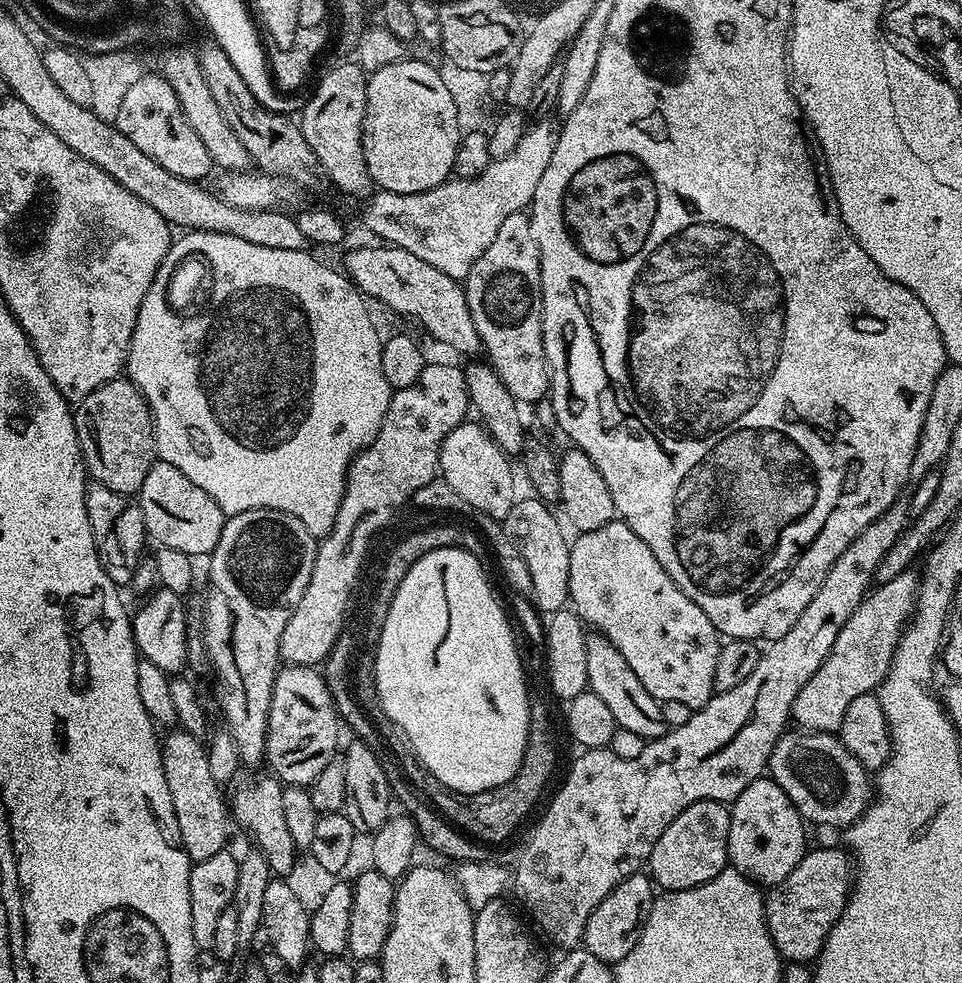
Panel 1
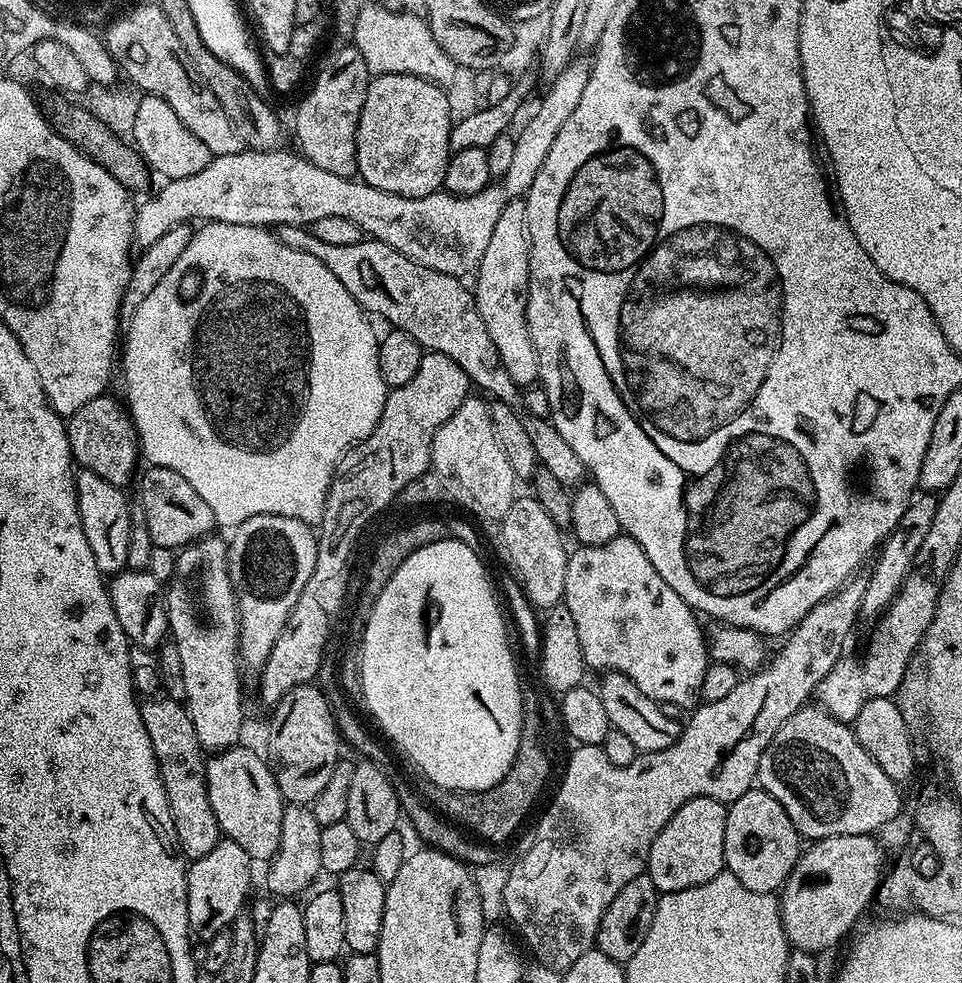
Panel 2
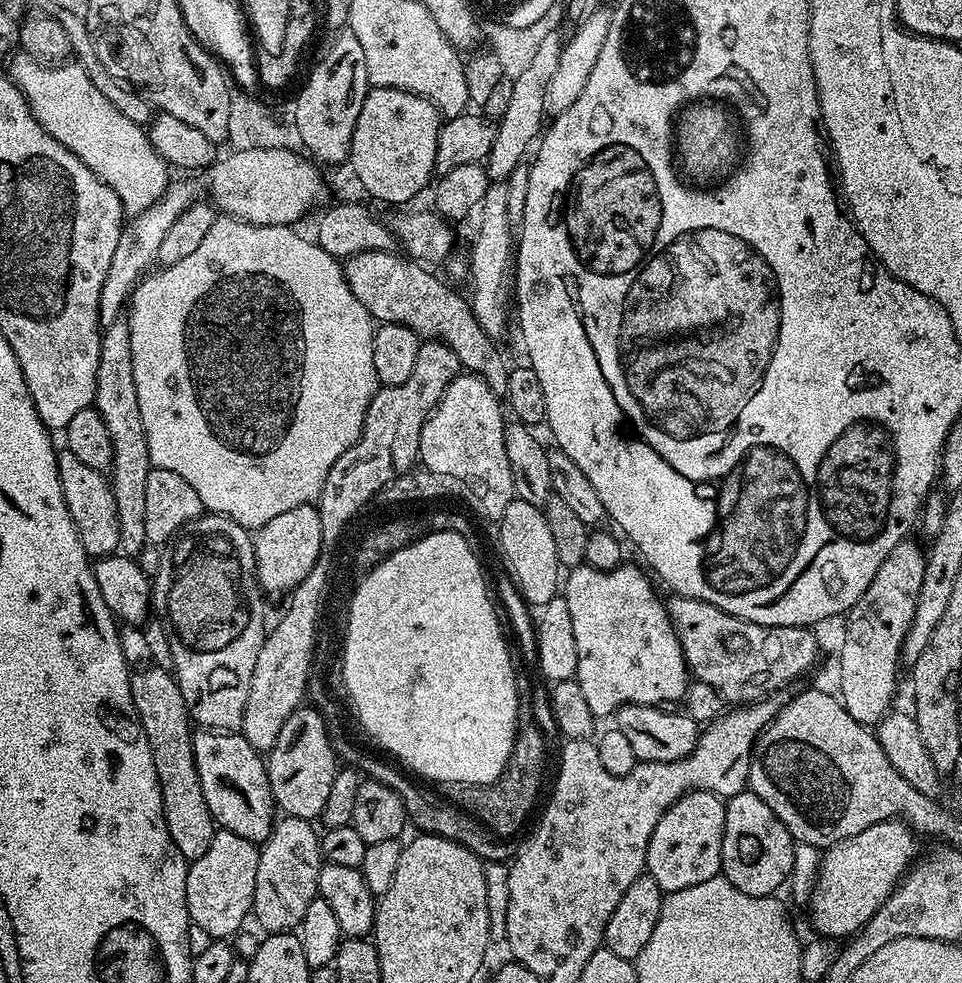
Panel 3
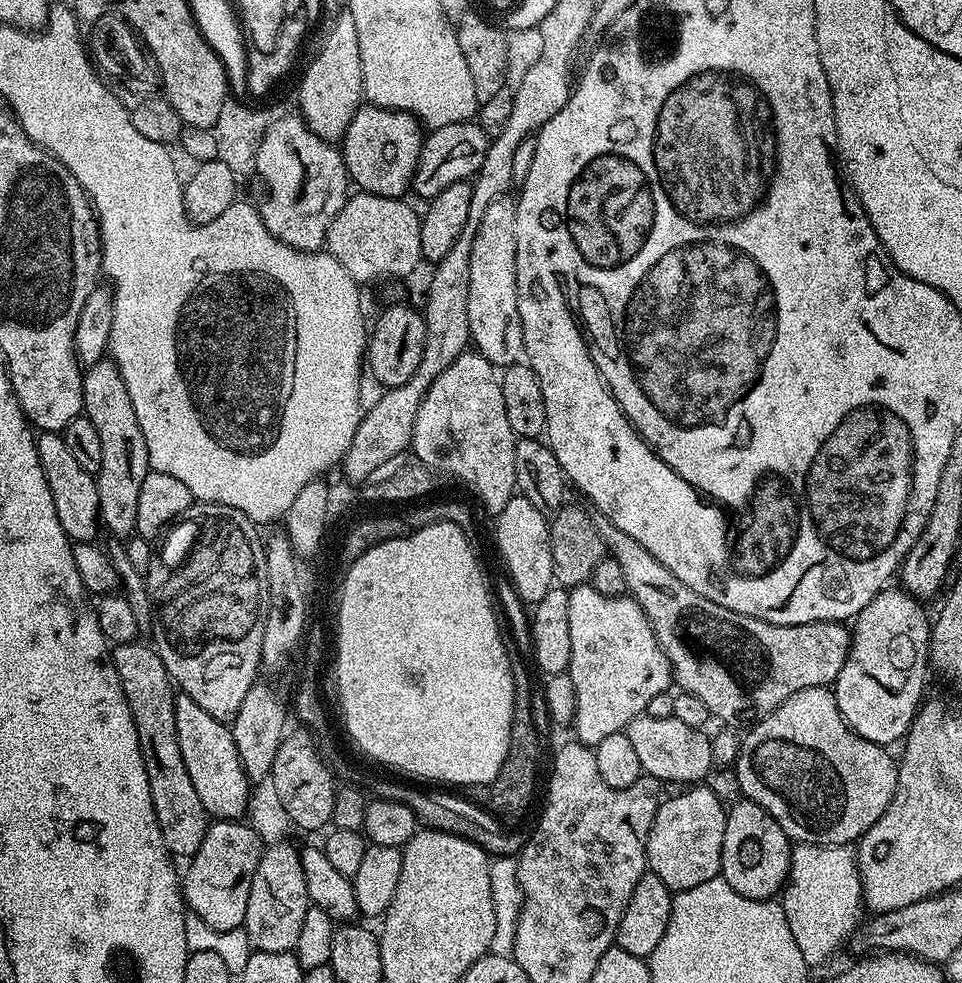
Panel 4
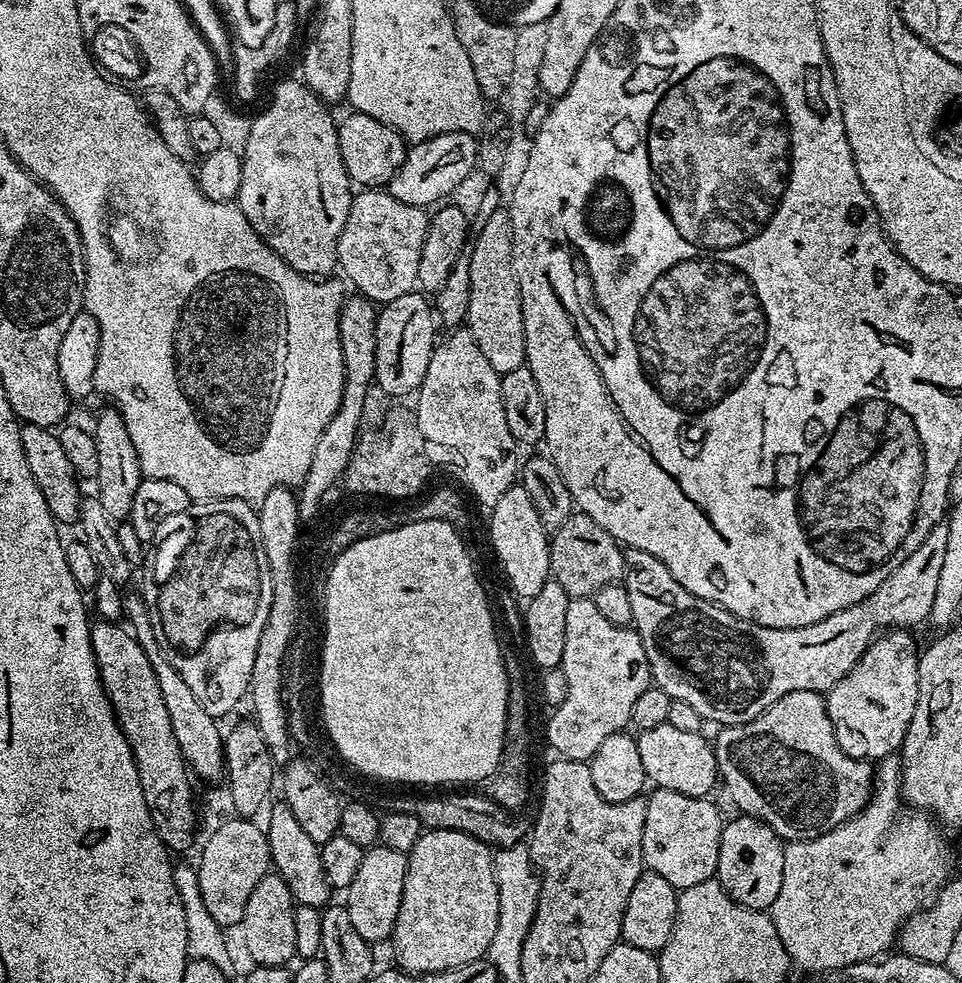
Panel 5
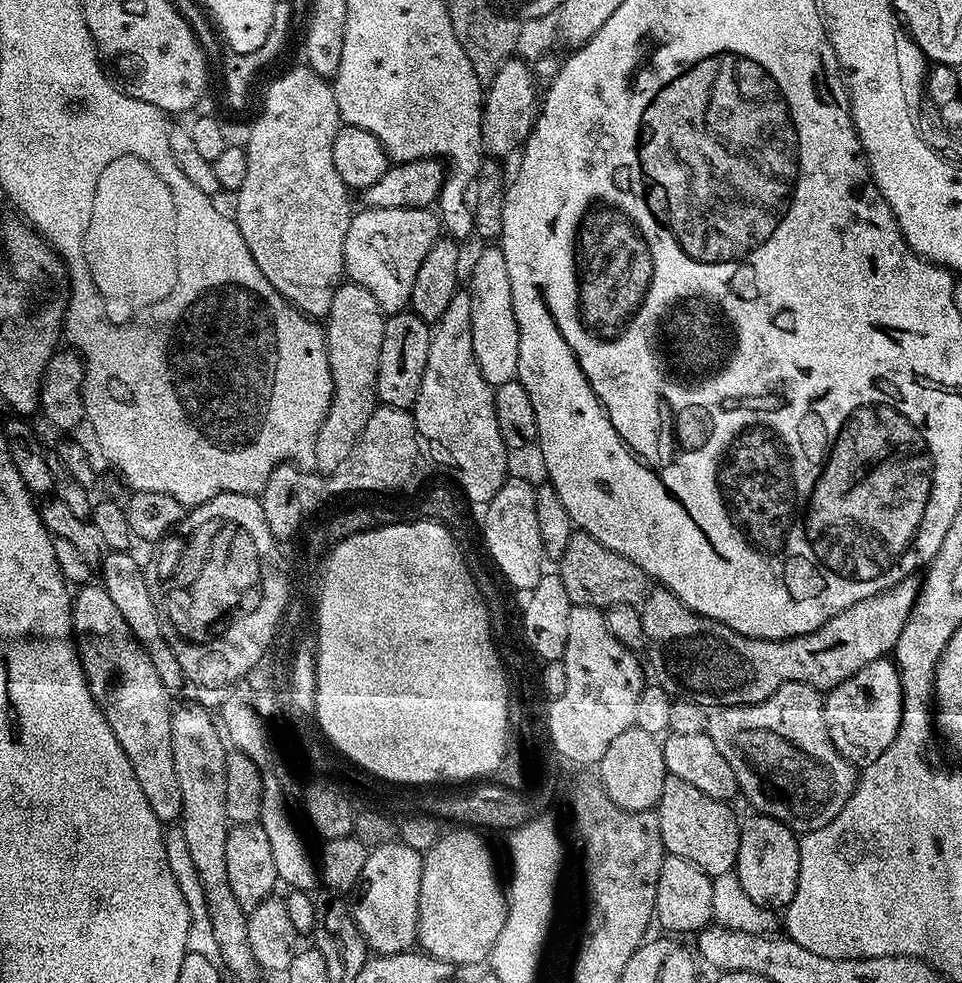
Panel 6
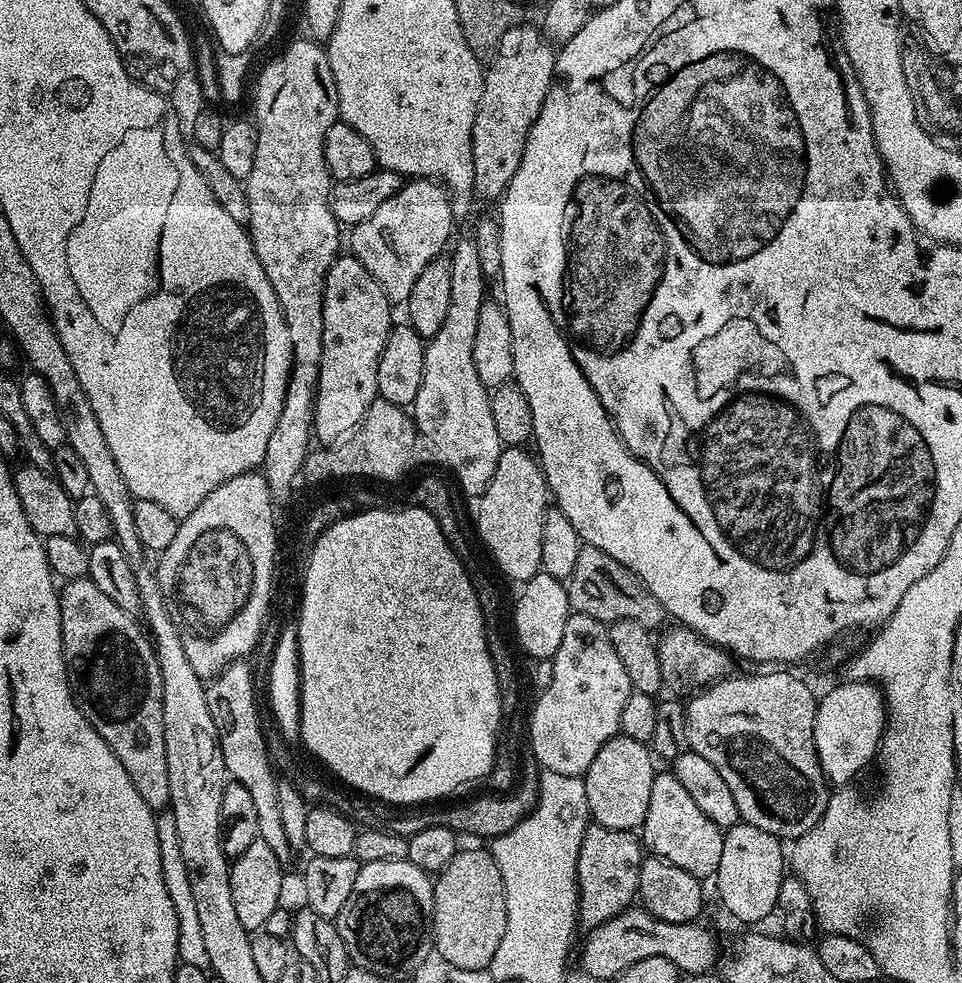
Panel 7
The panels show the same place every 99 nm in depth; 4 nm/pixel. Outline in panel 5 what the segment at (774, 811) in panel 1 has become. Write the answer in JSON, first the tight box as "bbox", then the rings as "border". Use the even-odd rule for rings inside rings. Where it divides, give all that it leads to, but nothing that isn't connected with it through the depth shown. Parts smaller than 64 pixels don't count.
{"bbox":[716,814,785,910],"border":[[[740,814],[737,817],[737,820],[729,819],[722,830],[716,876],[728,895],[742,906],[761,910],[771,909],[774,898],[778,898],[778,890],[782,890],[782,862],[784,861],[785,841],[769,824],[762,822],[756,816]]]}

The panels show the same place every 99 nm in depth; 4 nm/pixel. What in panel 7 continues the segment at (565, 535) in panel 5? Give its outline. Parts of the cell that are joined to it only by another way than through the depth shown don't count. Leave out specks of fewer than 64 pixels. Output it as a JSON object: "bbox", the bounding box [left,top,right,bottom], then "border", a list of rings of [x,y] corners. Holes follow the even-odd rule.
{"bbox":[566,544,666,630],"border":[[[584,544],[581,547],[578,554],[578,562],[574,562],[574,570],[568,576],[566,587],[568,590],[569,609],[573,613],[581,612],[586,614],[590,618],[600,621],[605,626],[612,624],[615,620],[633,620],[642,625],[643,628],[656,630],[656,627],[663,620],[666,620],[666,613],[662,602],[658,602],[658,598],[654,598],[654,594],[650,594],[648,587],[631,570],[626,566],[622,566],[622,562],[610,558],[610,554],[606,554],[589,544]]]}

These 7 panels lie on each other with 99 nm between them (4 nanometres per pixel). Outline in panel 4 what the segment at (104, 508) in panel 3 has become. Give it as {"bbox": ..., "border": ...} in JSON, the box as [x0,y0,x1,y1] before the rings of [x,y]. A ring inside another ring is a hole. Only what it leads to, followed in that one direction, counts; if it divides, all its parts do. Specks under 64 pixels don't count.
{"bbox":[36,432,102,542],"border":[[[40,432],[36,436],[36,449],[42,462],[44,477],[50,486],[50,494],[54,498],[56,517],[58,522],[62,522],[62,530],[73,542],[95,541],[96,531],[101,531],[102,528],[95,475],[78,466],[78,461],[70,455],[70,449],[67,448],[61,433]]]}

